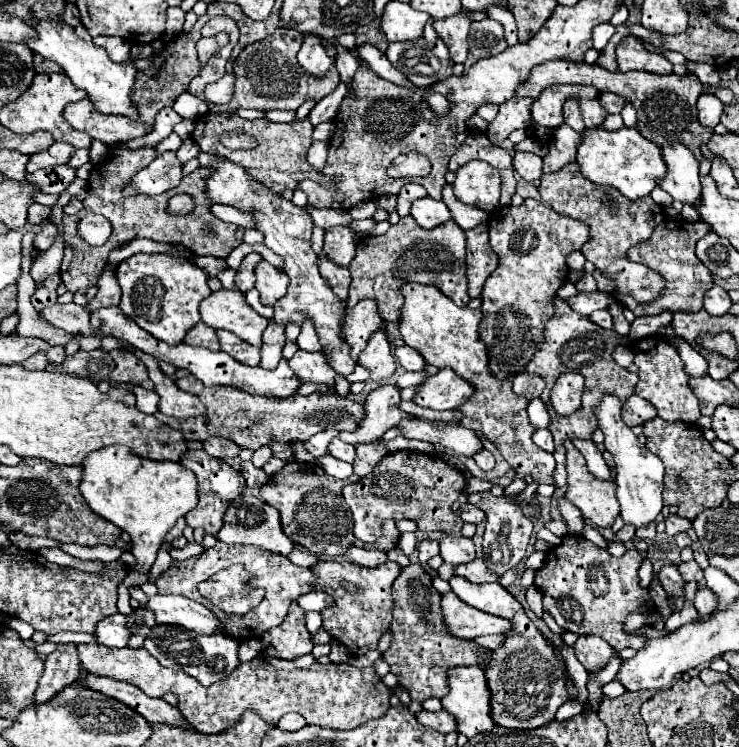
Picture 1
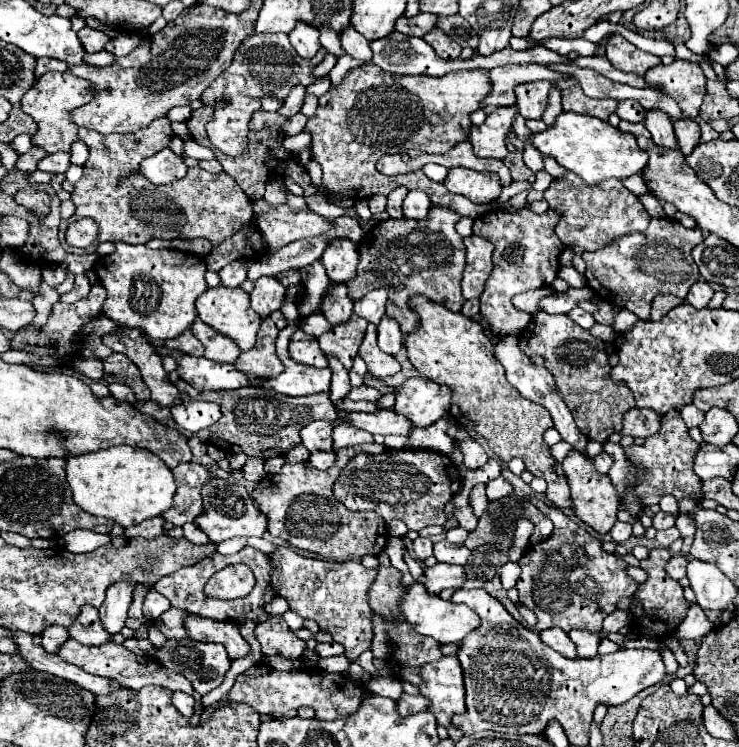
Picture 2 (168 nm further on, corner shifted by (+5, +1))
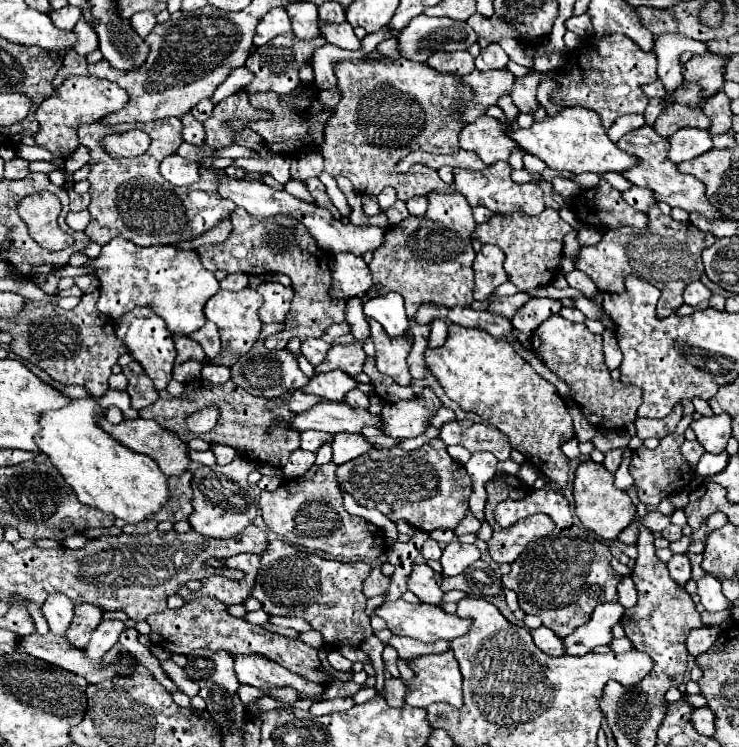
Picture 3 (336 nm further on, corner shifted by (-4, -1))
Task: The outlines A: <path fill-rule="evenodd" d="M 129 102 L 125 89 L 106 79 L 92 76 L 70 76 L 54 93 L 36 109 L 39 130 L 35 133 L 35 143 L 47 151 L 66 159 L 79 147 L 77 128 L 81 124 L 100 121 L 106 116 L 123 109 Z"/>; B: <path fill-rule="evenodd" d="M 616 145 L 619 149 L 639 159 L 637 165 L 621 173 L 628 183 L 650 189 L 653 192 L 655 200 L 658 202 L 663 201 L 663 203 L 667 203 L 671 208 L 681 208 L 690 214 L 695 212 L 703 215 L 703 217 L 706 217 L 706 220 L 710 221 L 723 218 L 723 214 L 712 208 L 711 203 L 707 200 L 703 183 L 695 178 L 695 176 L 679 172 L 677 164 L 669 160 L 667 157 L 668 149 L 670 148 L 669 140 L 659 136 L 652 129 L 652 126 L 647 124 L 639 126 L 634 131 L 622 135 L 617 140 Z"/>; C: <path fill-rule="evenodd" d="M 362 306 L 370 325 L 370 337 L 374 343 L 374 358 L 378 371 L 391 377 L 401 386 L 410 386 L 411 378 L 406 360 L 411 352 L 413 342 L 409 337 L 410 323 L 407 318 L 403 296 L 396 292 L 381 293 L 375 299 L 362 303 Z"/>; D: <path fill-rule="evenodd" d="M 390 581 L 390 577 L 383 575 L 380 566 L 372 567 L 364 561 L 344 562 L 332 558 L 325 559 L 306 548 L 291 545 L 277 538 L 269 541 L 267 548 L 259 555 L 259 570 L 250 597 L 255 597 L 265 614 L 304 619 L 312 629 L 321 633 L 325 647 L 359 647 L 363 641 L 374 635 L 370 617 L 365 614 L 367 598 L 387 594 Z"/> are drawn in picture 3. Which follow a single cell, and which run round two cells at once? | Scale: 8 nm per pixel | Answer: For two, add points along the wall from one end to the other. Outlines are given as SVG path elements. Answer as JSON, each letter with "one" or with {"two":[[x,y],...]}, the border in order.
{"A":"one","B":"one","C":{"two":[[368,320],[375,320],[389,336],[408,334]]},"D":{"two":[[371,566],[361,586],[362,593],[366,598]]}}

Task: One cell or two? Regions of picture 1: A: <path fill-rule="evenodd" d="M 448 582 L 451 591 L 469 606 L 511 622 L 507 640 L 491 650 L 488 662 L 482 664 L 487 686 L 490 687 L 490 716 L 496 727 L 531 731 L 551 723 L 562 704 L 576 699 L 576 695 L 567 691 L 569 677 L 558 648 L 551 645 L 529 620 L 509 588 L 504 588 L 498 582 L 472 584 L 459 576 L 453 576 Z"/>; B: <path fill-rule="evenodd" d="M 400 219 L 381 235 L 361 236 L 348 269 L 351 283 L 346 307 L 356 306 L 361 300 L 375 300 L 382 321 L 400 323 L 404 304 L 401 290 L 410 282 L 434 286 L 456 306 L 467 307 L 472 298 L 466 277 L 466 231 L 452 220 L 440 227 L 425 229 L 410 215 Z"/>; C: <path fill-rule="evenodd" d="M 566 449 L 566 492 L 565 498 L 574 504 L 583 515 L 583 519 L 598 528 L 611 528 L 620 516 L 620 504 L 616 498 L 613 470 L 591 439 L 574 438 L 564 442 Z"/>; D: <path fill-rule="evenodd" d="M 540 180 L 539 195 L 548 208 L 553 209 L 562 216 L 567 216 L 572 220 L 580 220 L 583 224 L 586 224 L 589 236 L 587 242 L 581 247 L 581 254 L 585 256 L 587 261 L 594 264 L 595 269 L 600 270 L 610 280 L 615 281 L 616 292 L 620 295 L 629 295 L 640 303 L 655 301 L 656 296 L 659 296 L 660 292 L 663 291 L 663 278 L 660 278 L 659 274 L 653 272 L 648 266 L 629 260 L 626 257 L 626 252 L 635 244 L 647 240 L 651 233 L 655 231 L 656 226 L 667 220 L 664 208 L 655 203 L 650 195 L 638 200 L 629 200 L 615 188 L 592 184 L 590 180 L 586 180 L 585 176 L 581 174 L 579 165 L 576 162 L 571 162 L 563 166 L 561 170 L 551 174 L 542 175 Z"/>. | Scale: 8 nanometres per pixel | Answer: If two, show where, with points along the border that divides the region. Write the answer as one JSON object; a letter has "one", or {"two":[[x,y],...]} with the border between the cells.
{"A":"one","B":"one","C":{"two":[[571,439],[570,442],[583,457],[587,470],[592,475],[601,479],[613,481]]},"D":"one"}

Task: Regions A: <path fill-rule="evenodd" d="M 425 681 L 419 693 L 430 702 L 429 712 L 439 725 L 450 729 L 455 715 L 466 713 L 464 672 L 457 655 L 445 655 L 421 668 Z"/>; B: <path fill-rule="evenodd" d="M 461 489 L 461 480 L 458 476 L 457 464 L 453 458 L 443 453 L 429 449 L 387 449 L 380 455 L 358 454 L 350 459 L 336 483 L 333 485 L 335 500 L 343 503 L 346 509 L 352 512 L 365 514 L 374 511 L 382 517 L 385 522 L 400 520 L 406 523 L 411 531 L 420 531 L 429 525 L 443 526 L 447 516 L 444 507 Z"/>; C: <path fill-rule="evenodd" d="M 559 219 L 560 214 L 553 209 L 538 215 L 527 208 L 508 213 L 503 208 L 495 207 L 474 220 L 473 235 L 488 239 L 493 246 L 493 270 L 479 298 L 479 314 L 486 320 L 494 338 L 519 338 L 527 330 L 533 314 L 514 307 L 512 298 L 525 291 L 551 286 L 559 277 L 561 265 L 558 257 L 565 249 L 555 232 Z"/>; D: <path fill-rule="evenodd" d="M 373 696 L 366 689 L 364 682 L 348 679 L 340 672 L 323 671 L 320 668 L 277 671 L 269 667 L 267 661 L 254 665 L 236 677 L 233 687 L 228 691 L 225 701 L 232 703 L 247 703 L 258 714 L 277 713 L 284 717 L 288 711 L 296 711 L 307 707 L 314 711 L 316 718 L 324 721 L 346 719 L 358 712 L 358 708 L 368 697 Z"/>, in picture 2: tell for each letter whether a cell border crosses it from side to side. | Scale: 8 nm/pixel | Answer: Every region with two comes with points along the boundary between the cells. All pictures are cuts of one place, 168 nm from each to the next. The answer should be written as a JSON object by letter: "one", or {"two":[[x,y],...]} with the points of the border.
{"A":"one","B":"one","C":"one","D":"one"}

